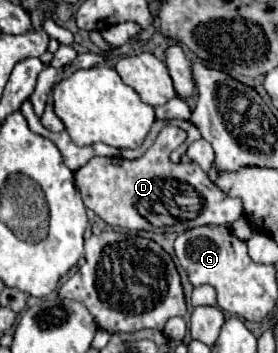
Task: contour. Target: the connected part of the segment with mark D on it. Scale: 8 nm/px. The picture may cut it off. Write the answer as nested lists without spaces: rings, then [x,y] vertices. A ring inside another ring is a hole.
[[[166,126],[148,152],[138,160],[124,158],[92,158],[74,172],[76,186],[84,206],[94,210],[104,222],[124,230],[176,232],[210,224],[232,224],[244,216],[242,200],[224,194],[198,164],[172,164],[170,152],[186,140],[186,132],[176,126]]]

